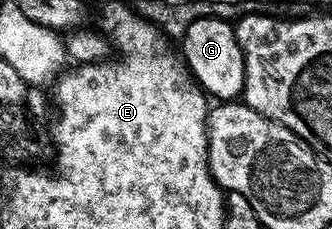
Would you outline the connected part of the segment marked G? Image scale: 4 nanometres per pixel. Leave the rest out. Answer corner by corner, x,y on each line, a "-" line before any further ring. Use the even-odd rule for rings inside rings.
199,18
187,29
187,34
179,37
181,44
180,59
183,61
190,77
214,101
233,102
245,90
245,59
243,50
239,50
239,42
234,25
227,20

